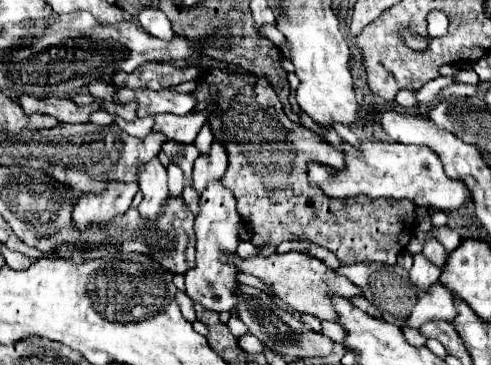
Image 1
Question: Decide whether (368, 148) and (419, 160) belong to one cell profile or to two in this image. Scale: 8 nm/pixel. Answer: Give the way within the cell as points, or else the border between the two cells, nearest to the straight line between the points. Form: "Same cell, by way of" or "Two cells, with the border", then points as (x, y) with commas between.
Same cell, by way of (403, 161)

